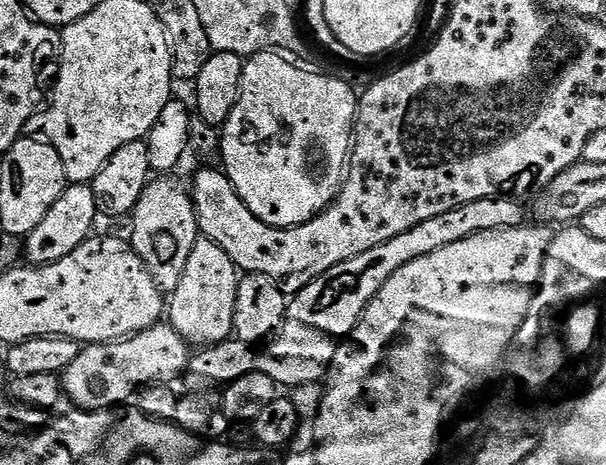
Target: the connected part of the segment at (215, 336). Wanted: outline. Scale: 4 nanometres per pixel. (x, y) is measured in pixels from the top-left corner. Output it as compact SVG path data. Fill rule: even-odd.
M197 239L178 286L167 301L167 323L192 346L207 346L229 339L234 332L232 323L240 277L236 264L226 250L222 250L222 246L212 240Z

